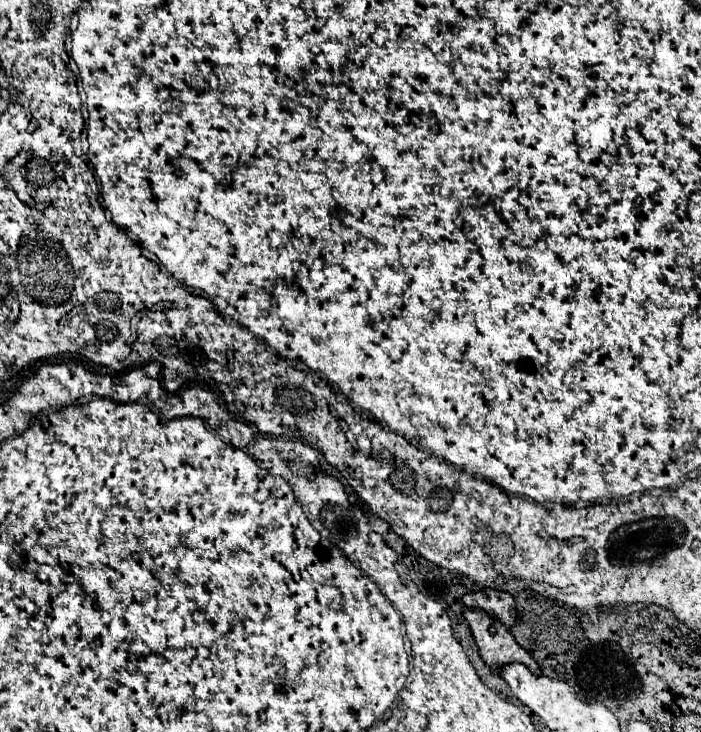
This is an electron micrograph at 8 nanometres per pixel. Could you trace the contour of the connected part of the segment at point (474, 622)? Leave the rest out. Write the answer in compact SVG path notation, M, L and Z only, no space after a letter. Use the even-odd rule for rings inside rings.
M466 609L464 617L480 649L480 657L494 673L498 673L504 665L518 661L518 663L524 663L534 675L542 675L538 663L530 657L530 653L526 653L516 643L516 639L508 629L504 629L504 625L500 625L498 621L490 621L492 617L488 617L488 613L478 609L476 611Z

